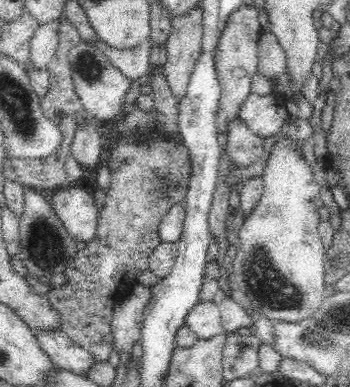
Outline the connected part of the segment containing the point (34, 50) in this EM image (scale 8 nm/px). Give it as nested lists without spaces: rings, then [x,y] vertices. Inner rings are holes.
[[[57,20],[39,25],[29,42],[27,64],[33,70],[47,70],[58,42]]]

